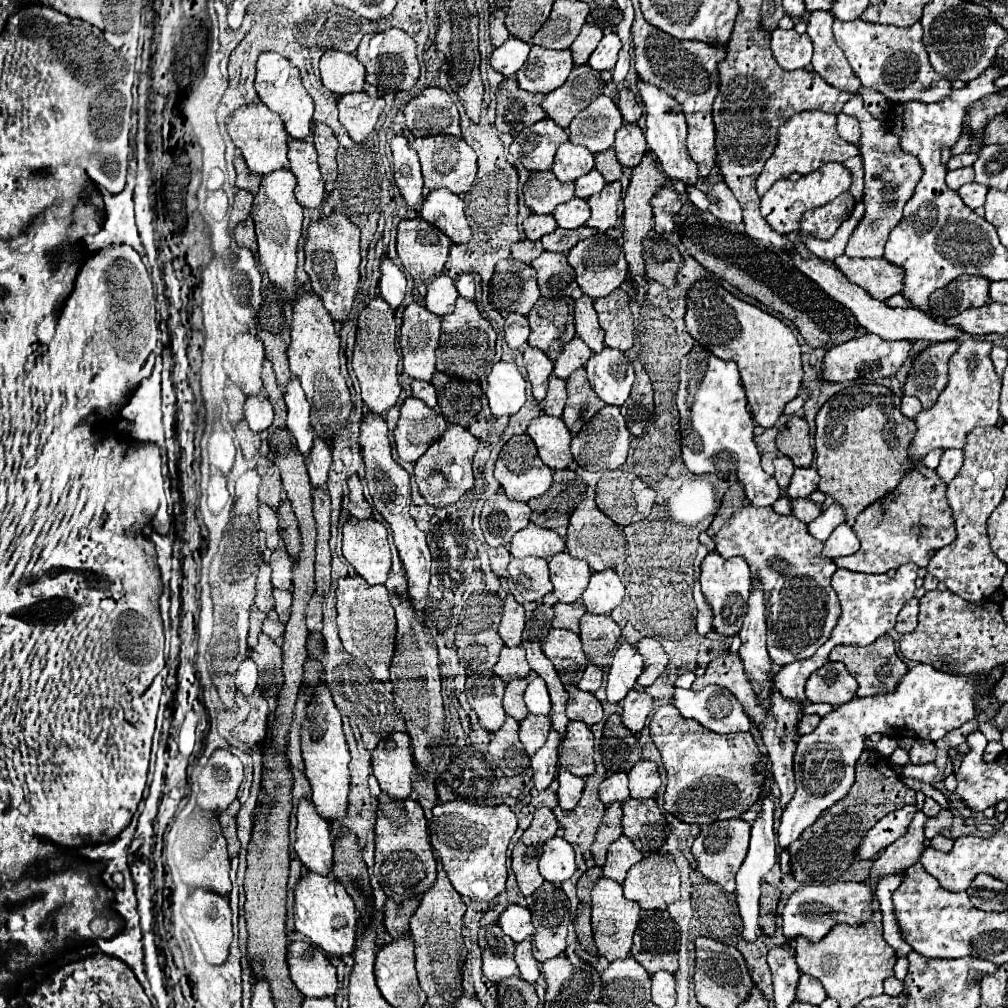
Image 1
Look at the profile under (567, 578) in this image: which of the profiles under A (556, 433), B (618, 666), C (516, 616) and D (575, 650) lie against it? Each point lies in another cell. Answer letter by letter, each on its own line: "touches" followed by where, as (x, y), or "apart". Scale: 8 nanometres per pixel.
A: apart
B: apart
C: apart
D: apart

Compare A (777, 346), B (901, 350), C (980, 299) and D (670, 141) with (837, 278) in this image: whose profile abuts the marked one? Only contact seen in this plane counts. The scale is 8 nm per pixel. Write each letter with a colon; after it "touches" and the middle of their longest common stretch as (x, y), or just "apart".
A: apart
B: touches (888, 339)
C: touches (936, 318)
D: apart

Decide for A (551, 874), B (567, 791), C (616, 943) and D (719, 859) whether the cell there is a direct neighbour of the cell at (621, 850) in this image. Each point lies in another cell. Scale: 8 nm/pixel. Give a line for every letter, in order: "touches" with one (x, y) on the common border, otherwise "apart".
A: apart
B: apart
C: touches (612, 878)
D: apart

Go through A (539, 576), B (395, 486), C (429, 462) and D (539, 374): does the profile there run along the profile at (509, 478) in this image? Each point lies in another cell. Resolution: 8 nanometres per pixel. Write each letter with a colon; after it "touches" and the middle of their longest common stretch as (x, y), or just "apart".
A: apart
B: apart
C: apart
D: apart

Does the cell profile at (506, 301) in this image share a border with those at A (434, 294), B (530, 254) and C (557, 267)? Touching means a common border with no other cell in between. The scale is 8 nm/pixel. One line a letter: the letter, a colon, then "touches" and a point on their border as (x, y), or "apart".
A: apart
B: touches (520, 260)
C: touches (536, 279)

